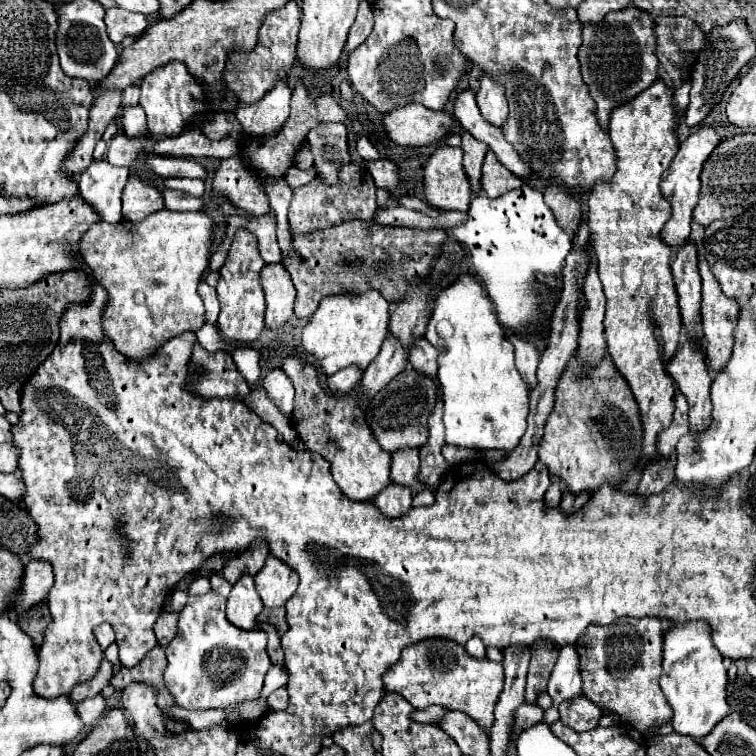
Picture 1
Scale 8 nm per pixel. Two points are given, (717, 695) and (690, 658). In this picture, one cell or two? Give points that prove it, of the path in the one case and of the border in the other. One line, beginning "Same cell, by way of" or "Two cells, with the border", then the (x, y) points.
Same cell, by way of (708, 696), (696, 678)

